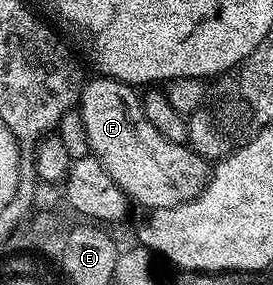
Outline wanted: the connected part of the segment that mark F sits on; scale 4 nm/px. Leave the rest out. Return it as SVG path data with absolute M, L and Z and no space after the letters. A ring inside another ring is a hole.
M104 75L94 78L94 81L84 82L79 98L89 152L125 192L126 198L152 211L170 209L198 197L207 180L204 157L193 152L188 144L161 137L159 131L151 127L134 86Z

